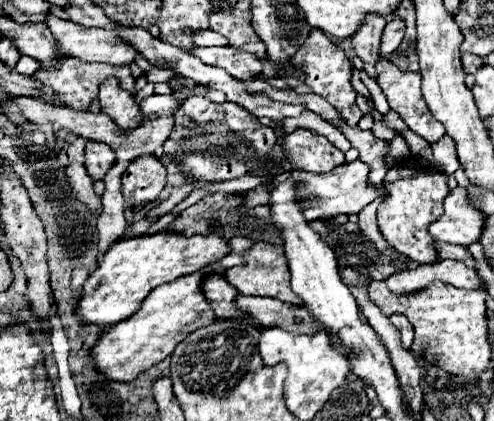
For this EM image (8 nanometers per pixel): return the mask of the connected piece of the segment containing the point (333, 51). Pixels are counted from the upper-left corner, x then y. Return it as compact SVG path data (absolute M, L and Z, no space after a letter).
M314 29L310 33L310 37L304 41L304 45L296 51L296 57L292 59L292 63L306 75L306 81L302 83L294 77L284 77L288 87L292 87L296 93L316 93L316 95L324 97L344 117L344 121L348 121L348 125L358 125L358 121L362 119L364 113L356 105L356 91L350 83L352 65L338 45L334 45L322 31Z

